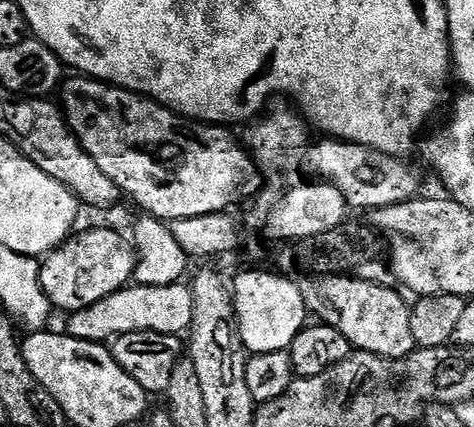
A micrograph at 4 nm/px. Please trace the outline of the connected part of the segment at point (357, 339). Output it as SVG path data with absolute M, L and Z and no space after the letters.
M323 276L315 286L315 294L323 306L335 313L334 325L350 340L356 351L376 354L382 358L405 358L417 349L412 307L398 294L398 289L380 286L374 280L359 278L363 276Z

